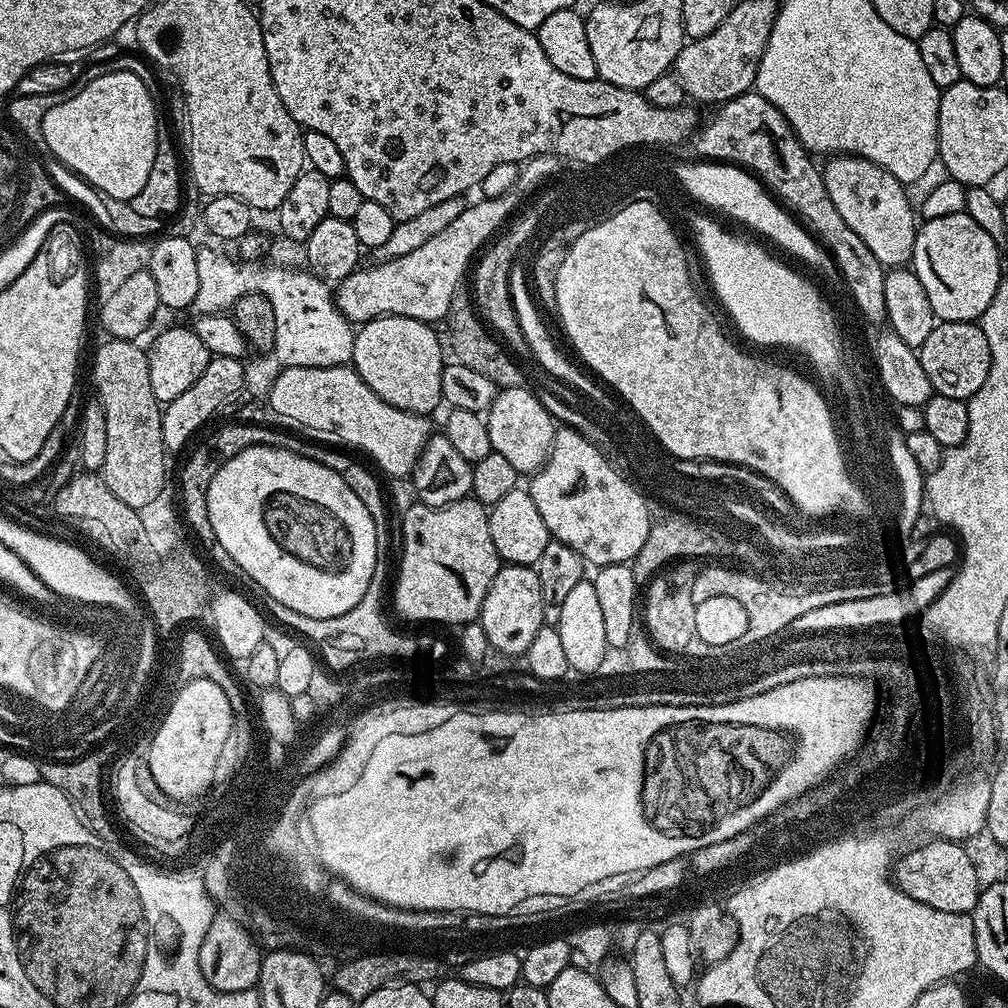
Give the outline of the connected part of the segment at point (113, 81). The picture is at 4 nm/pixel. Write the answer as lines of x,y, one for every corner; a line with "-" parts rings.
105,72
94,82
90,82
74,98
54,106
42,122
42,133
45,134
45,149
52,151
57,161
65,168
72,169
77,176
88,181
101,194
116,202
130,202
142,186
146,186
146,177
150,166
154,166
156,153
156,104
152,101
153,89
134,78
134,74
116,74

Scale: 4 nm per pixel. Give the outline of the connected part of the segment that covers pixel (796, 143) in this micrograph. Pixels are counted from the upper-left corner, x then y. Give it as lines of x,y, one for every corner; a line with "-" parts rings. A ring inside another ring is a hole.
755,90
743,92
733,100
727,100
725,104
719,105
715,109
712,121
708,125
701,127
695,133
697,157
705,161
727,162
739,165
743,169
751,170
757,180
788,210
795,214
803,223
809,233
814,234
816,240
827,248
829,255
840,271
841,278
848,287
852,300
865,321
867,319
872,324
883,325
886,320
886,294
884,293
884,273
885,268
870,254
866,242
846,226
846,221
842,219
842,214
834,207
834,202
830,202
830,194
826,194
826,182
821,165
810,155
807,148
802,146
802,142
792,133
792,128
786,122
786,118
762,94

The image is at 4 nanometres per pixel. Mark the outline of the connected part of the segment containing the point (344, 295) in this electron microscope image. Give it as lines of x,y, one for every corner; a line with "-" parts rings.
533,156
521,167
515,190
505,196
480,198
477,204
469,203
462,214
458,214
455,222
450,222
450,226
446,226
442,234
430,238
430,242
425,242
419,250
402,254
402,258
372,262
369,268
357,267
355,272
335,285
336,305
341,314
356,326
379,316
405,316
425,322
443,321
452,305
454,290
461,287
463,280
460,279
463,278
468,263
470,268
477,253
509,223
508,215
515,210
516,203
520,200
518,193
528,192
531,188
538,187
547,176
554,175
556,164
557,157

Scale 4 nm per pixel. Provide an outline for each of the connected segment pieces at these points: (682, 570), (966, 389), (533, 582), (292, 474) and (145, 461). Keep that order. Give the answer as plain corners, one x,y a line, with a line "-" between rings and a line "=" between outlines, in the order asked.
676,562
671,566
665,567
659,574
652,576
646,590
648,593
643,593
642,596
642,621
647,629
651,641
657,649
664,651
666,648
688,648
688,652
712,652
714,646
708,645
704,648
706,642
702,642
702,638
698,638
698,630
694,627
694,610
696,605
690,598
690,590
693,589
695,576
698,568
692,562
=
946,320
937,323
934,330
930,330
926,342
918,349
922,362
922,370
926,370
926,378
930,378
933,393
946,398
958,398
967,401
978,390
982,390
982,382
986,382
986,374
990,374
990,342
986,342
986,334
982,334
979,323
967,320
=
504,564
500,567
482,602
478,623
486,630
488,647
493,653
520,658
530,650
530,642
534,642
538,630
545,627
542,582
538,582
533,565
=
254,444
235,454
232,458
221,463
216,484
210,484
206,494
206,506
209,508
211,532
216,536
216,543
230,558
234,558
237,569
245,572
261,589
261,593
282,602
282,606
290,606
290,610
298,610
298,614
309,615
310,618
334,618
354,609
362,596
366,594
370,580
374,578
376,559
378,557
378,542
374,518
370,518
370,510
362,506
362,498
350,490
348,480
330,466
322,466
322,462
314,462
310,458
302,458
302,454
294,454
285,448
275,448
262,444
=
105,339
105,344
96,352
92,360
92,380
100,391
98,402
106,418
106,462
102,475
106,486
114,490
114,494
126,506
139,510
146,503
157,497
166,483
164,477
164,456
166,449
162,438
162,422
160,413
162,405
154,398
154,390
150,390
150,366
147,351
140,344
130,340

